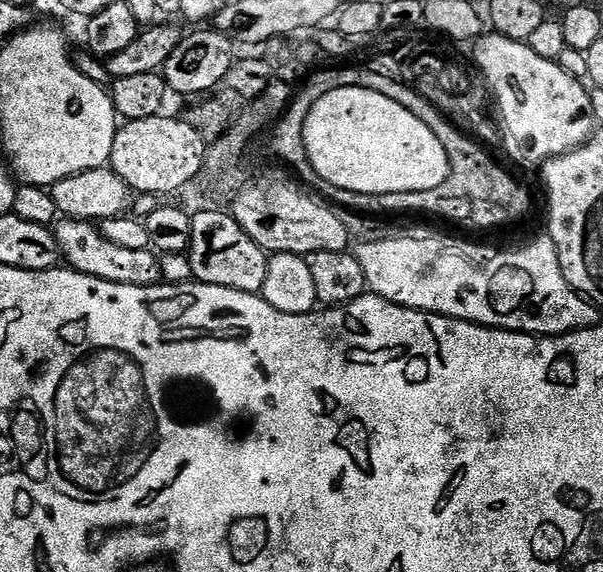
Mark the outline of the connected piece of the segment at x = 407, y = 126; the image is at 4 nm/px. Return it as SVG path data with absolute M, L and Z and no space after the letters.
M378 87L338 88L317 98L313 110L309 110L309 118L305 118L303 141L320 181L324 185L332 184L332 189L341 192L370 196L424 192L440 188L451 177L449 154L445 146L441 146L441 138L437 138L402 99L391 94L386 96Z

